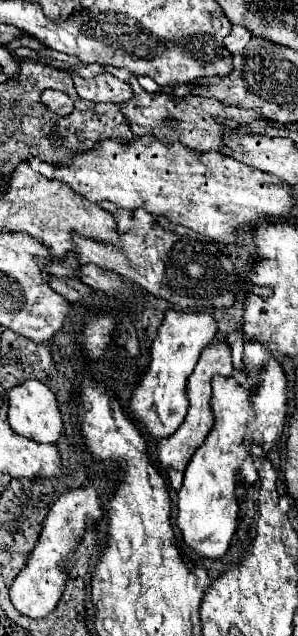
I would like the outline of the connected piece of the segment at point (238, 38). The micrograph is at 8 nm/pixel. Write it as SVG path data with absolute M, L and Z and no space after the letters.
M233 26L229 36L223 40L223 44L231 50L231 52L239 52L245 48L245 44L251 40L251 32L245 26Z

